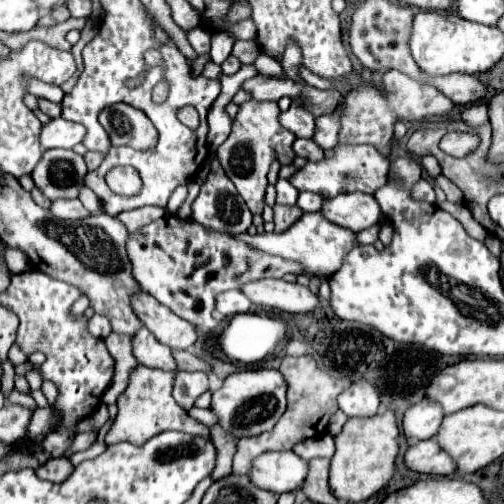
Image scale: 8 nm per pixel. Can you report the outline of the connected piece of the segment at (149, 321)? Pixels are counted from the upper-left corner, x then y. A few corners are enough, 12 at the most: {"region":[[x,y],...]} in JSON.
{"region":[[148,292],[132,310],[172,350],[190,350],[196,328]]}

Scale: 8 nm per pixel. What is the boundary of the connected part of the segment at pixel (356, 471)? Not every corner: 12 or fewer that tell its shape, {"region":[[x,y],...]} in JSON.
{"region":[[392,410],[348,418],[334,438],[330,490],[360,502],[394,476]]}

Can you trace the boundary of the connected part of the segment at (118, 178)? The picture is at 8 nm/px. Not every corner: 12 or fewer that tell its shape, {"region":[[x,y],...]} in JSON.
{"region":[[112,168],[106,182],[114,192],[136,194],[142,186],[134,168]]}

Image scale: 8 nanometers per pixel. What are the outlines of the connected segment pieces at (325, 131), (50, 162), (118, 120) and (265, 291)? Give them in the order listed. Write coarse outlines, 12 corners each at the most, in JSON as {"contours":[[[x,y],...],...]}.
{"contours":[[[338,114],[316,118],[314,142],[320,148],[338,144]],[[46,150],[32,178],[50,200],[78,198],[88,170],[72,150]],[[130,104],[104,108],[114,146],[150,150],[154,124]],[[276,278],[254,280],[240,292],[254,306],[312,312],[316,294]]]}

